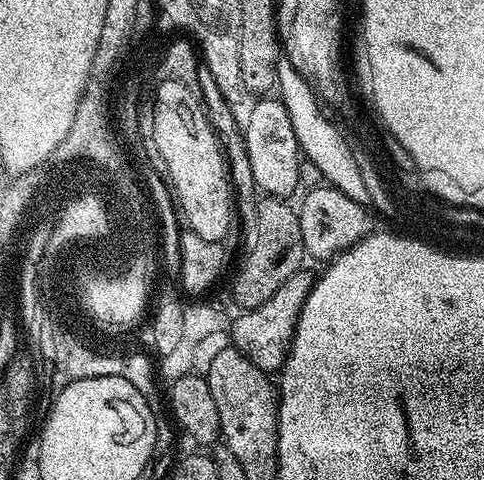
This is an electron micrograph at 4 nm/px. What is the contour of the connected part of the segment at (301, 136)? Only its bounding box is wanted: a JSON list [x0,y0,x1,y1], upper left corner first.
[276,65,370,205]

